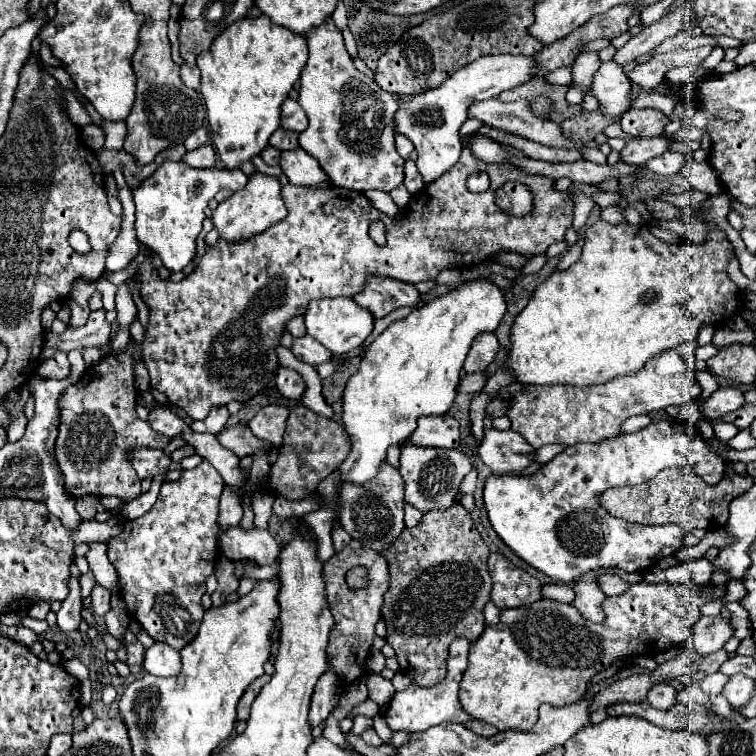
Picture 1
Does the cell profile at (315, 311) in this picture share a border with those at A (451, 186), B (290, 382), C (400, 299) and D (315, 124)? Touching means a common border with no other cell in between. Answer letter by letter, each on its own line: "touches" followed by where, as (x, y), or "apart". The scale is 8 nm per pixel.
A: touches (326, 297)
B: apart
C: touches (364, 307)
D: apart

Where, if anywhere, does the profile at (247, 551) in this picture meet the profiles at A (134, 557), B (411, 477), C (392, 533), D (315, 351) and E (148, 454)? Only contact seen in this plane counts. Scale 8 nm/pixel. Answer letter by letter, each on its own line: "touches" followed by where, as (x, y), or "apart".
A: touches (218, 542)
B: apart
C: apart
D: apart
E: apart

